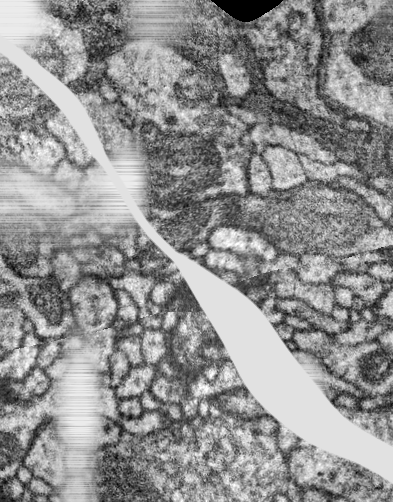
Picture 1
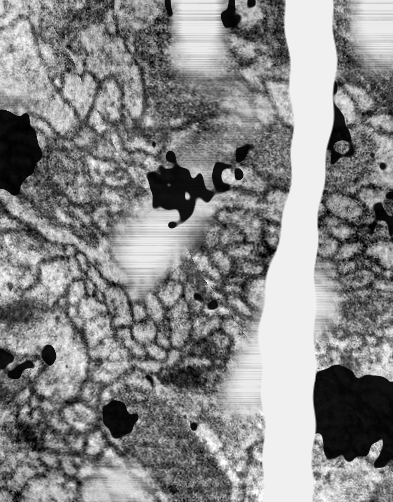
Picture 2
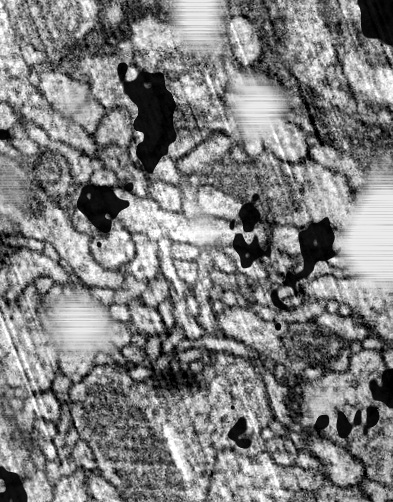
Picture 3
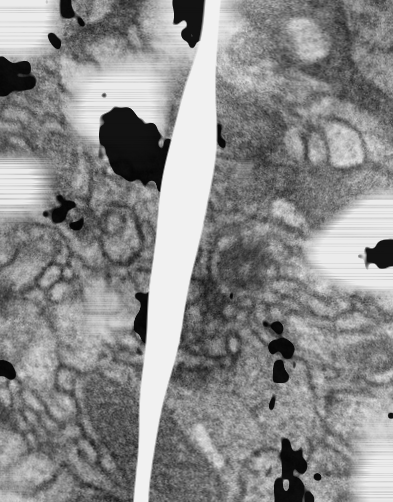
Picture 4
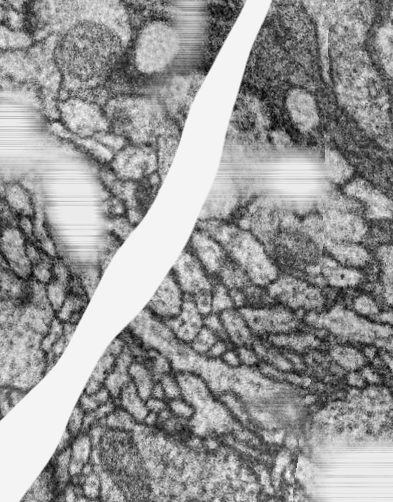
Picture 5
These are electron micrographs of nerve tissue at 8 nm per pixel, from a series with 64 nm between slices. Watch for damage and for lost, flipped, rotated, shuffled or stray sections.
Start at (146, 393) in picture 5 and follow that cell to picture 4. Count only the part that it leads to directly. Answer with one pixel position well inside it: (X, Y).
(124, 321)

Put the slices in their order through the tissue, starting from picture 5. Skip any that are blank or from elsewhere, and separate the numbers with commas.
5, 3, 2, 4, 1

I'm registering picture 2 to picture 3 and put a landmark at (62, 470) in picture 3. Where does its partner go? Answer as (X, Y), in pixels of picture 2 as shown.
(84, 473)

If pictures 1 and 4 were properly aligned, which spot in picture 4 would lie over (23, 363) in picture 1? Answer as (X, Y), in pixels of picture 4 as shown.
(23, 282)

